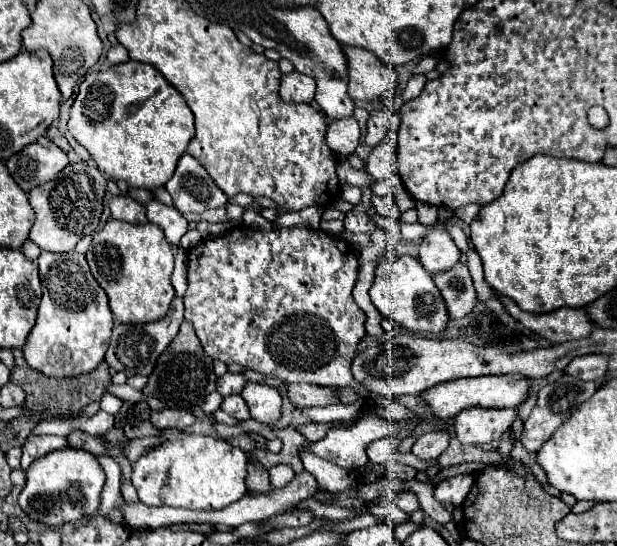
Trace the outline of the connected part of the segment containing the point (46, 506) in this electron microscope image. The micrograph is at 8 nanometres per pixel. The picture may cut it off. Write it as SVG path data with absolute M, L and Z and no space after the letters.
M64 448L42 456L26 472L26 486L20 494L20 508L28 518L50 528L60 528L94 514L100 508L100 496L106 476L96 462L96 456L76 448Z

